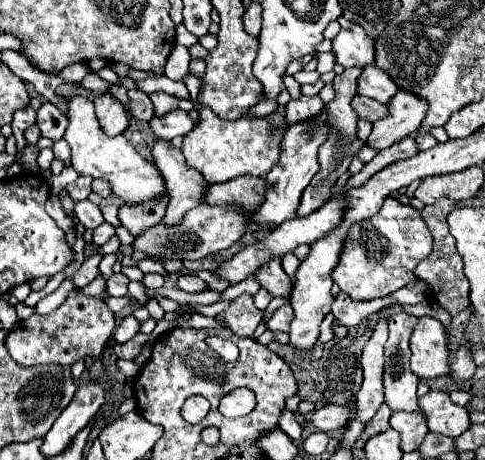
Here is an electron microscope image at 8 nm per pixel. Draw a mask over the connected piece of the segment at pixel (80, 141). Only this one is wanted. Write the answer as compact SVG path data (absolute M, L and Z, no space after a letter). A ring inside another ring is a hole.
M74 95L68 99L68 129L64 139L70 145L72 167L78 175L90 175L94 179L106 179L114 191L114 195L122 197L126 203L142 203L166 193L164 179L156 165L148 163L142 155L138 155L132 143L124 135L108 137L94 115L94 103L82 95Z

